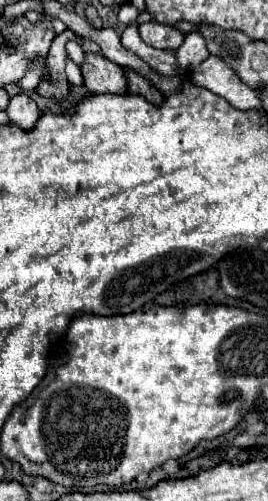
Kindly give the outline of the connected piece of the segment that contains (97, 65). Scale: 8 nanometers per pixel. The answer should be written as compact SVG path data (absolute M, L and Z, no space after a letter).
M86 53L86 63L80 65L84 75L84 85L92 93L128 93L128 79L124 67L112 63L110 59L94 53Z

